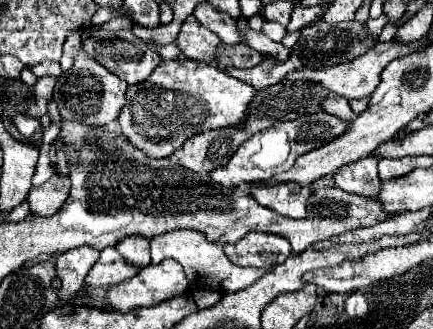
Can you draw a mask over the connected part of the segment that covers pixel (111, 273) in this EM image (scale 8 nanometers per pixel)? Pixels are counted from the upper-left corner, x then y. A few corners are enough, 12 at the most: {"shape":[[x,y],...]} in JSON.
{"shape":[[115,247],[101,251],[85,285],[111,287],[135,277]]}

